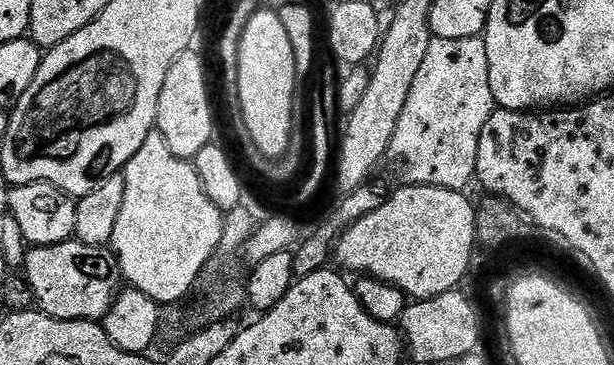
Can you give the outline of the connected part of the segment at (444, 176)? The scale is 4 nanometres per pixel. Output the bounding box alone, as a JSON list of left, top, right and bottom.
[390,37,497,191]

